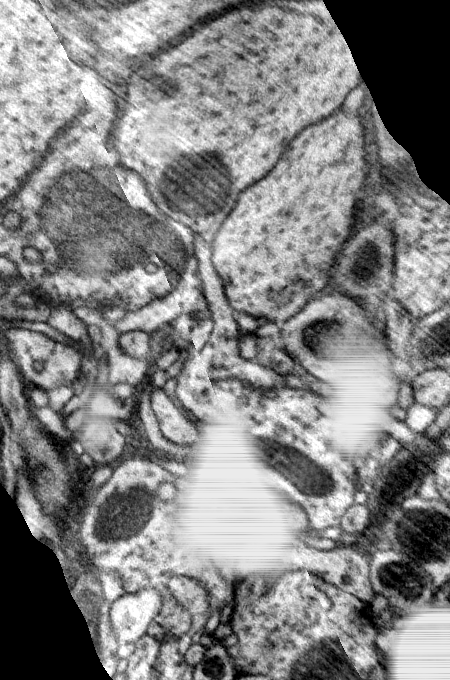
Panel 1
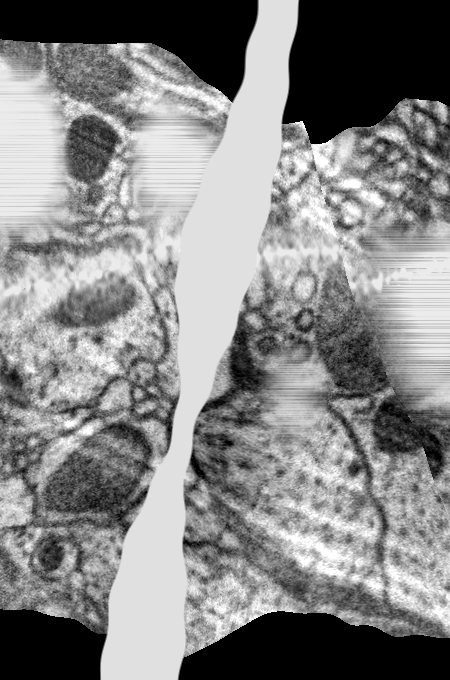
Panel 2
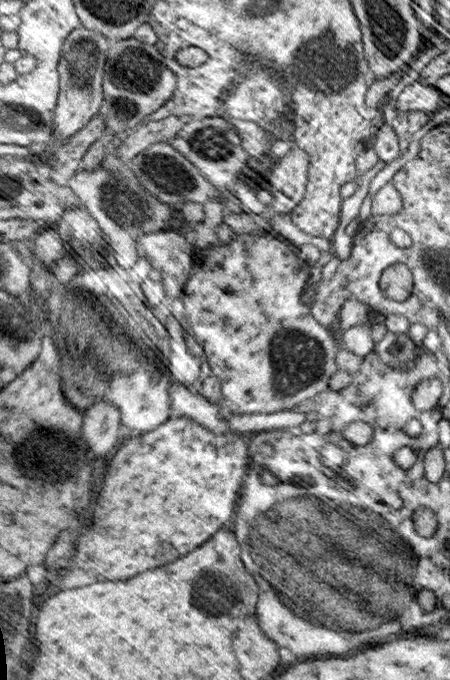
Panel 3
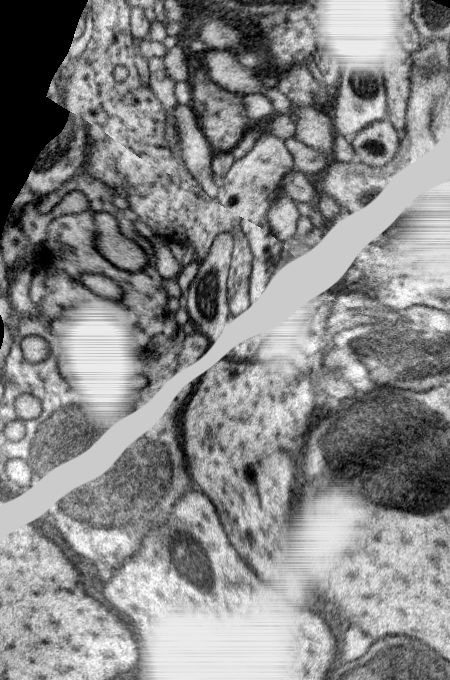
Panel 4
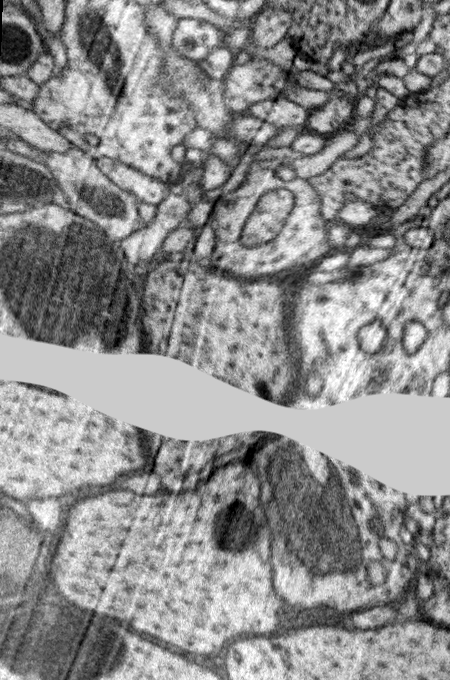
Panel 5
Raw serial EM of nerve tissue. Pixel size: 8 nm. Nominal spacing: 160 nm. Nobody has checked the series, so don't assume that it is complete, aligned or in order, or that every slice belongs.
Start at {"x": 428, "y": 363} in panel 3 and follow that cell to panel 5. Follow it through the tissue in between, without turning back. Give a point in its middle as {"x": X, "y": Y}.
{"x": 319, "y": 524}

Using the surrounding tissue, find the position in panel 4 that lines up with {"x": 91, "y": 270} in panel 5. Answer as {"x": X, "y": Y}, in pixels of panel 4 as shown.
{"x": 367, "y": 421}

